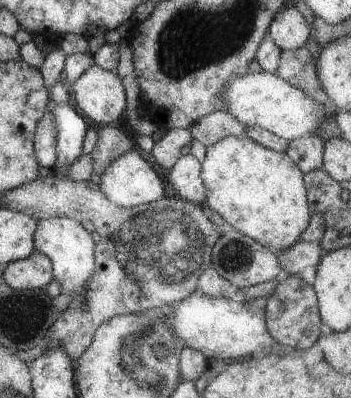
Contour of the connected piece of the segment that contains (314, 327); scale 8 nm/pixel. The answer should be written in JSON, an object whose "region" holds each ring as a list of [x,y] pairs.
{"region":[[[282,274],[277,288],[268,297],[263,315],[270,334],[281,346],[310,348],[321,337],[322,321],[319,315],[317,294],[312,285],[298,277]]]}

